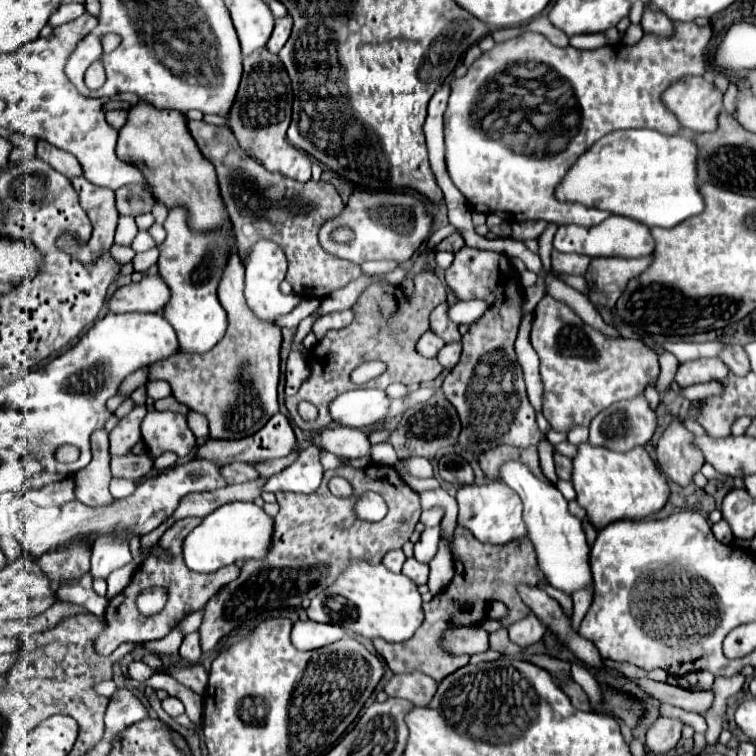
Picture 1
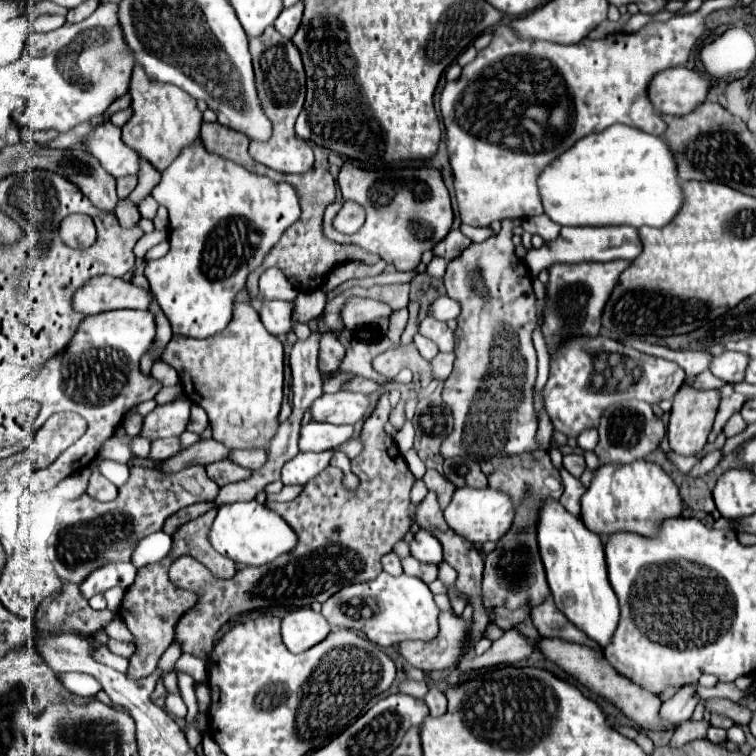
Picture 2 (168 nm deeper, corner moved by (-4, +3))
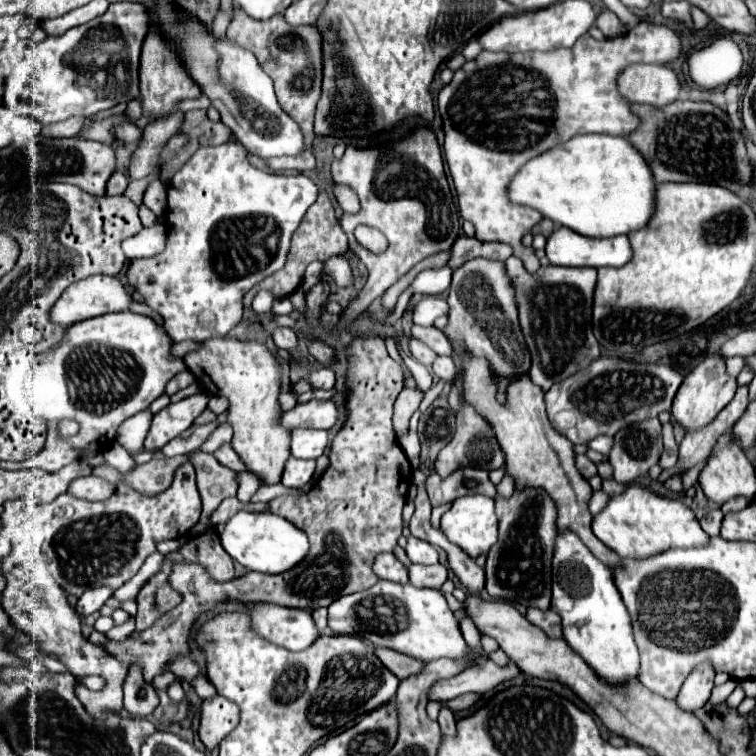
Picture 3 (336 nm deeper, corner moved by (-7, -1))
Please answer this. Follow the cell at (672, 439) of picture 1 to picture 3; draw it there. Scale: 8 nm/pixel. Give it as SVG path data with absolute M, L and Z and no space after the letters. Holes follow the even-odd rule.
M706 357L686 375L686 383L682 383L682 387L678 389L678 395L674 397L672 415L686 433L694 433L694 431L706 427L708 423L712 423L714 415L718 415L732 401L734 393L736 393L736 379L726 375L724 359Z

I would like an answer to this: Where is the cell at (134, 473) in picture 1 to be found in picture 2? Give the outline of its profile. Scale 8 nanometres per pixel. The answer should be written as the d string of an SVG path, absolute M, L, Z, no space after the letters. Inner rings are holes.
M179 437L175 439L157 439L151 443L151 459L153 461L165 461L173 455L177 455L181 451L181 443L179 443Z

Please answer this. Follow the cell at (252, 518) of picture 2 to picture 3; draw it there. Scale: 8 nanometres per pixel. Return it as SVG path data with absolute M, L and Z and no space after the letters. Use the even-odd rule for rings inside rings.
M238 511L234 517L230 517L224 523L224 529L220 533L222 547L226 553L244 565L250 571L260 573L282 573L290 567L294 567L298 561L304 559L308 551L308 537L304 531L294 527L290 521L282 519L280 515L274 515L270 511L264 513L250 513L250 511Z

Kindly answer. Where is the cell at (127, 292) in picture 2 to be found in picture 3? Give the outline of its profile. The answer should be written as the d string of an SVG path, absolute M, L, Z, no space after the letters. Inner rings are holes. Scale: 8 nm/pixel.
M94 275L90 279L82 279L78 283L72 283L64 293L62 297L58 299L58 303L54 305L54 311L52 311L52 319L56 323L62 323L62 325L72 325L72 323L78 323L78 321L84 321L84 319L92 319L92 317L98 317L98 315L106 315L106 313L116 313L116 311L128 311L132 307L134 299L132 295L126 291L124 283L118 279L118 277L108 277L108 275Z

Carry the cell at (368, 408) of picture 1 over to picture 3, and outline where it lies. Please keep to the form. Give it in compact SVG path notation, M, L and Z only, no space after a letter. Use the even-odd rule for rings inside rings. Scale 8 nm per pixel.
M312 399L308 403L298 403L292 411L286 411L282 425L288 429L296 427L314 427L314 429L332 429L340 419L338 405L330 401Z

